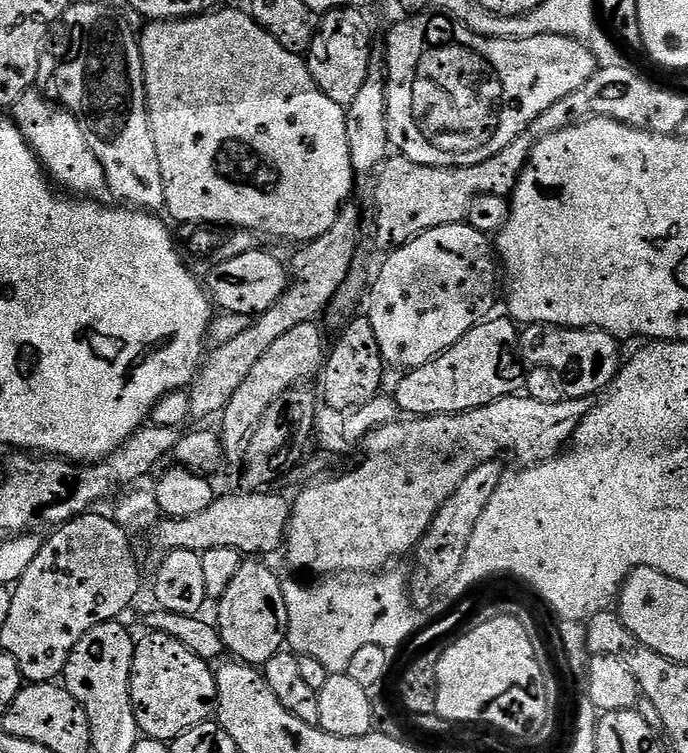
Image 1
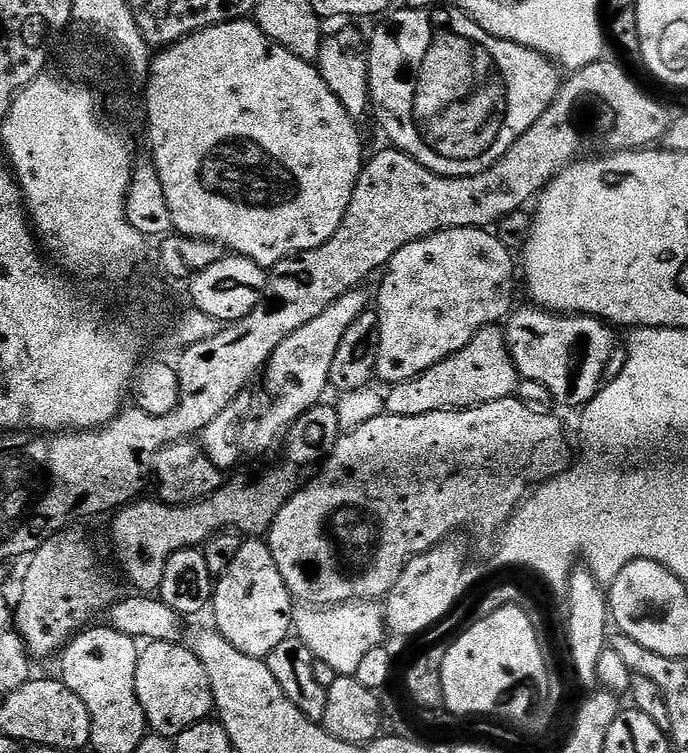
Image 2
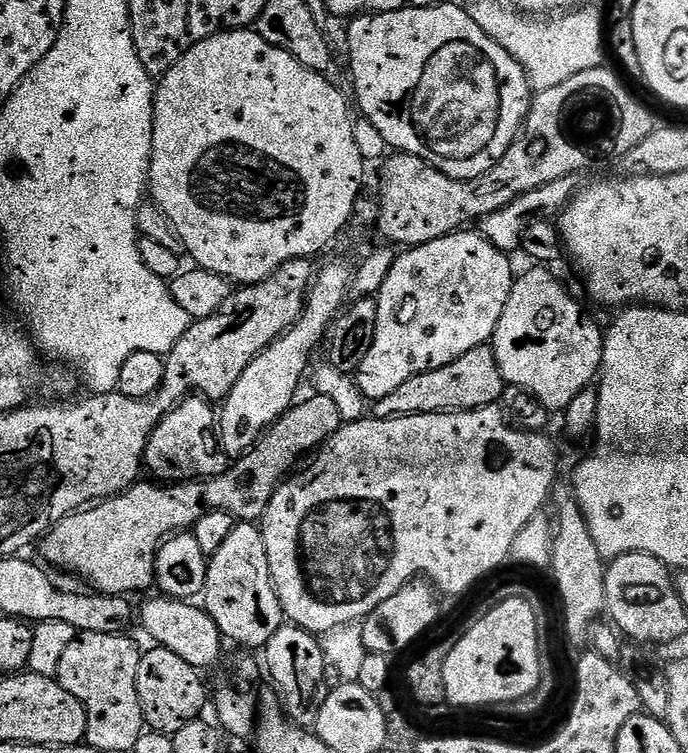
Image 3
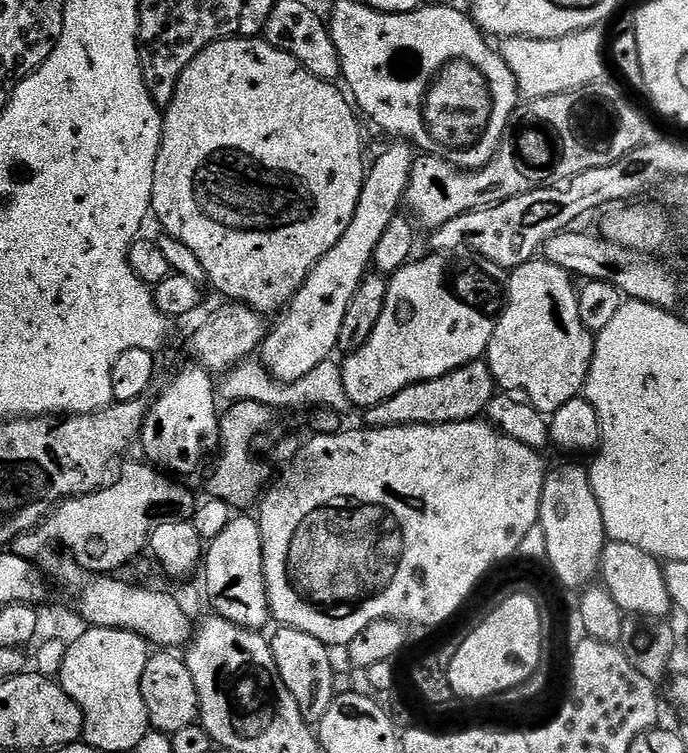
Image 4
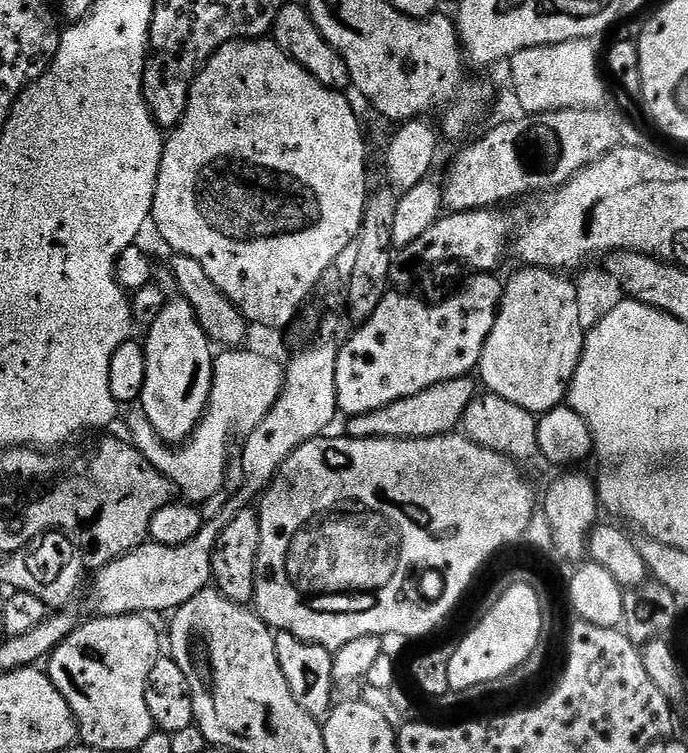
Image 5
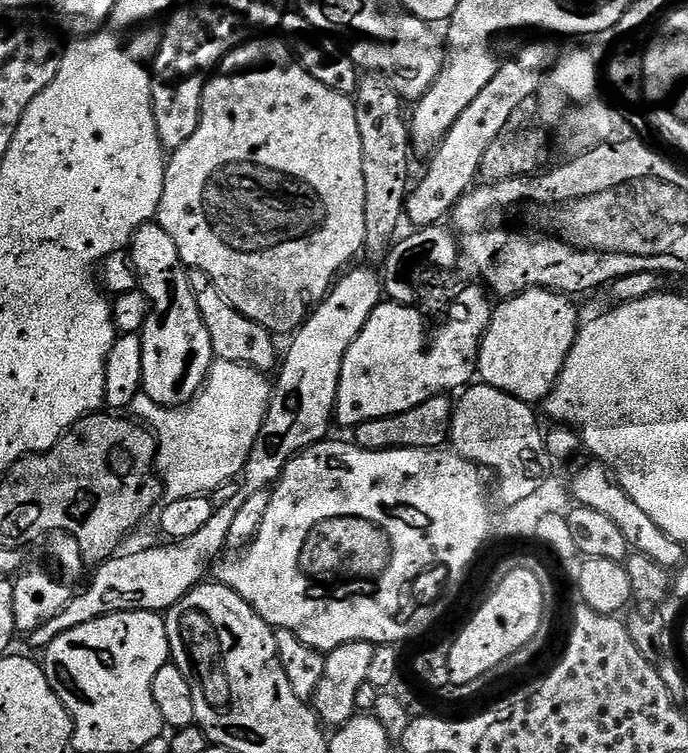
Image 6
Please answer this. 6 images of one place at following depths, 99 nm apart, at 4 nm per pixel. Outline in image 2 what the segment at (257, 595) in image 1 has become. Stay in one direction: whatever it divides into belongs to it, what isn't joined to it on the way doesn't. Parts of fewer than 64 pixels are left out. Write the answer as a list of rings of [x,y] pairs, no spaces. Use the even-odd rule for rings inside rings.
[[[248,538],[241,543],[225,572],[215,581],[210,612],[216,615],[215,631],[225,636],[230,646],[259,660],[267,658],[278,642],[289,639],[294,628],[294,601],[263,539]]]

